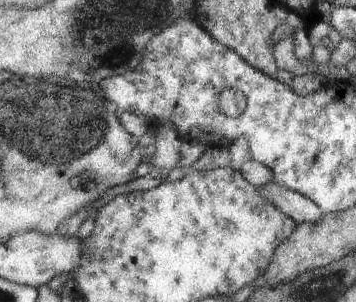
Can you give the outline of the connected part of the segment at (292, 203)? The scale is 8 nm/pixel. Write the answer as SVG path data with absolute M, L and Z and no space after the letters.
M272 182L270 186L262 186L260 190L268 204L272 204L274 208L281 210L297 223L318 222L318 218L324 214L321 208L309 198L288 188L282 188L276 182Z

